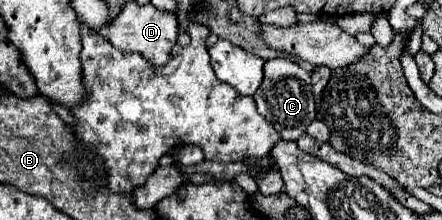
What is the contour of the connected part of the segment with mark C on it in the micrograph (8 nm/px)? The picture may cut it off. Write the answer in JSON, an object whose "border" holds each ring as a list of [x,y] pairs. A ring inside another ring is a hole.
{"border":[[[273,58],[265,62],[265,78],[255,92],[257,110],[273,124],[283,140],[295,140],[305,134],[307,126],[315,120],[315,98],[311,92],[311,72],[293,62],[291,58]]]}

